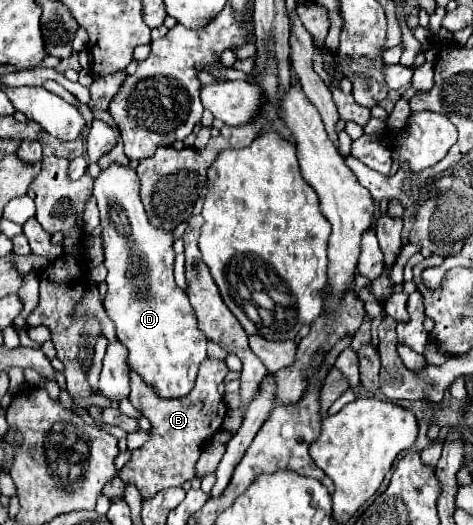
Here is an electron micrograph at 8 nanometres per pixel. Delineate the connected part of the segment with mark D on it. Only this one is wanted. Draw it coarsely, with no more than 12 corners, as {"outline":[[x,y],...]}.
{"outline":[[138,175],[94,181],[108,291],[128,365],[186,397],[206,337],[174,281],[174,233]]}

